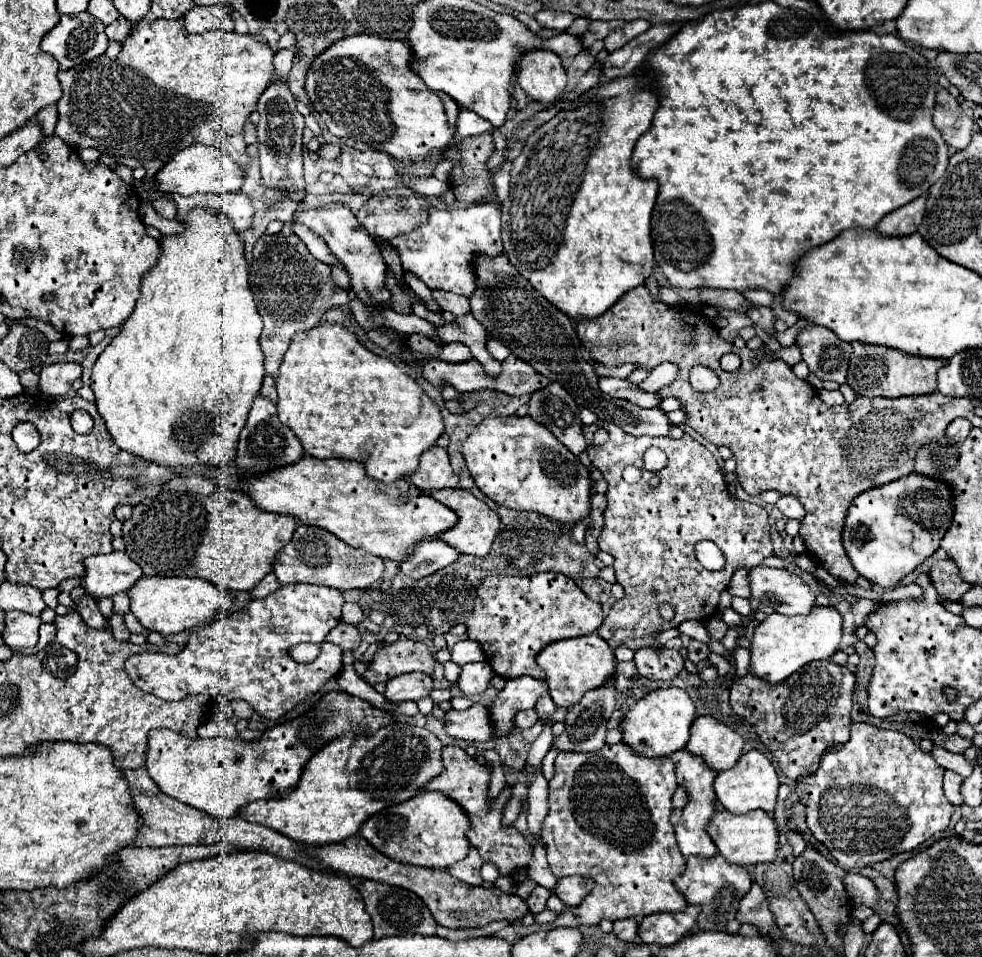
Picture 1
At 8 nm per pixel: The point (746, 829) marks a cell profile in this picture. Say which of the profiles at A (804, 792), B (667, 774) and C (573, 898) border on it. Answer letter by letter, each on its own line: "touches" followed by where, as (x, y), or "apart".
A: apart
B: apart
C: apart

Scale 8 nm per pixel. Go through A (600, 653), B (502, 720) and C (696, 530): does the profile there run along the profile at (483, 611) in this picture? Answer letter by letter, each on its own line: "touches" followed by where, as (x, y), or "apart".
A: touches (552, 642)
B: touches (526, 675)
C: touches (601, 623)

